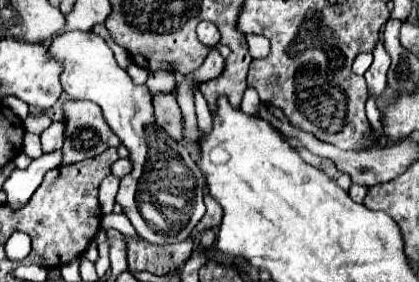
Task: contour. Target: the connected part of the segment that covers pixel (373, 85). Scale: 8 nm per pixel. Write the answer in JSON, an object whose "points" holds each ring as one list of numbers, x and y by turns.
{"points":[[382,42,374,48,372,54,374,54,374,62,366,70,364,78,366,78,366,84,368,84,368,96,374,98,374,100,380,100,386,92,386,72,388,72,388,66,390,66,390,56,386,54]]}

